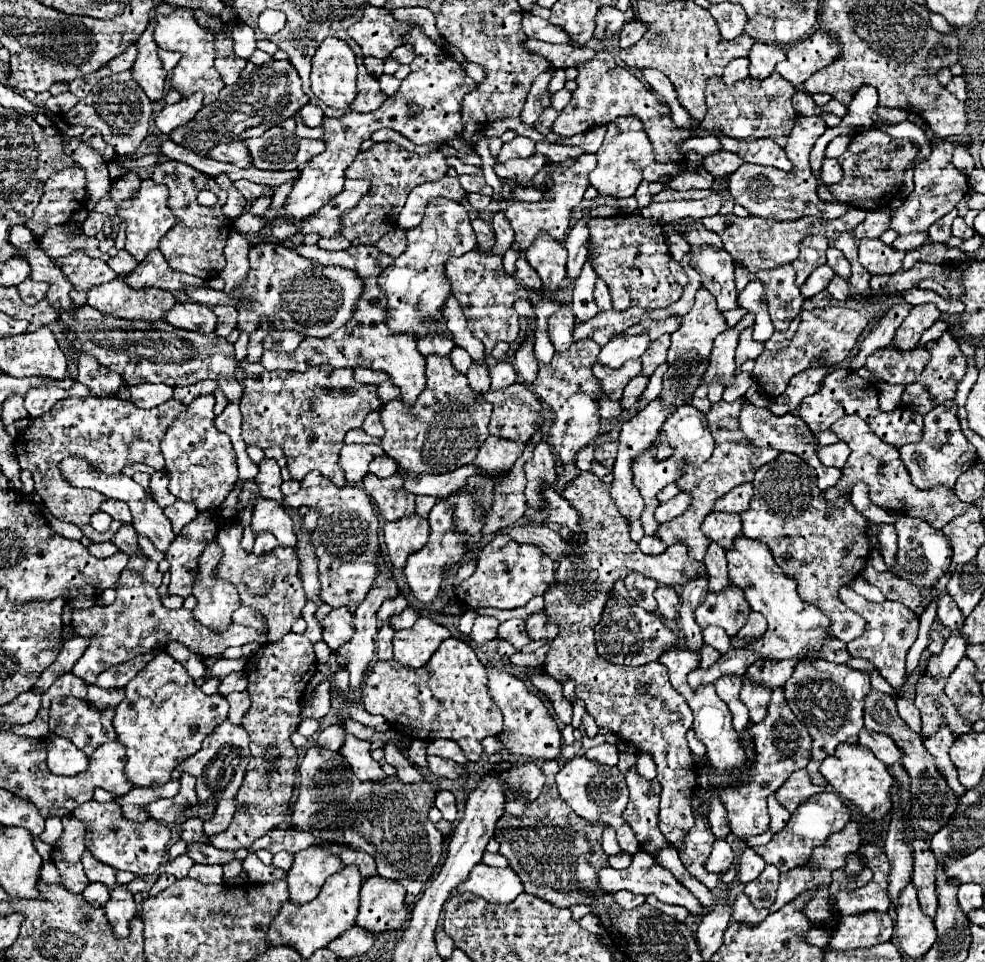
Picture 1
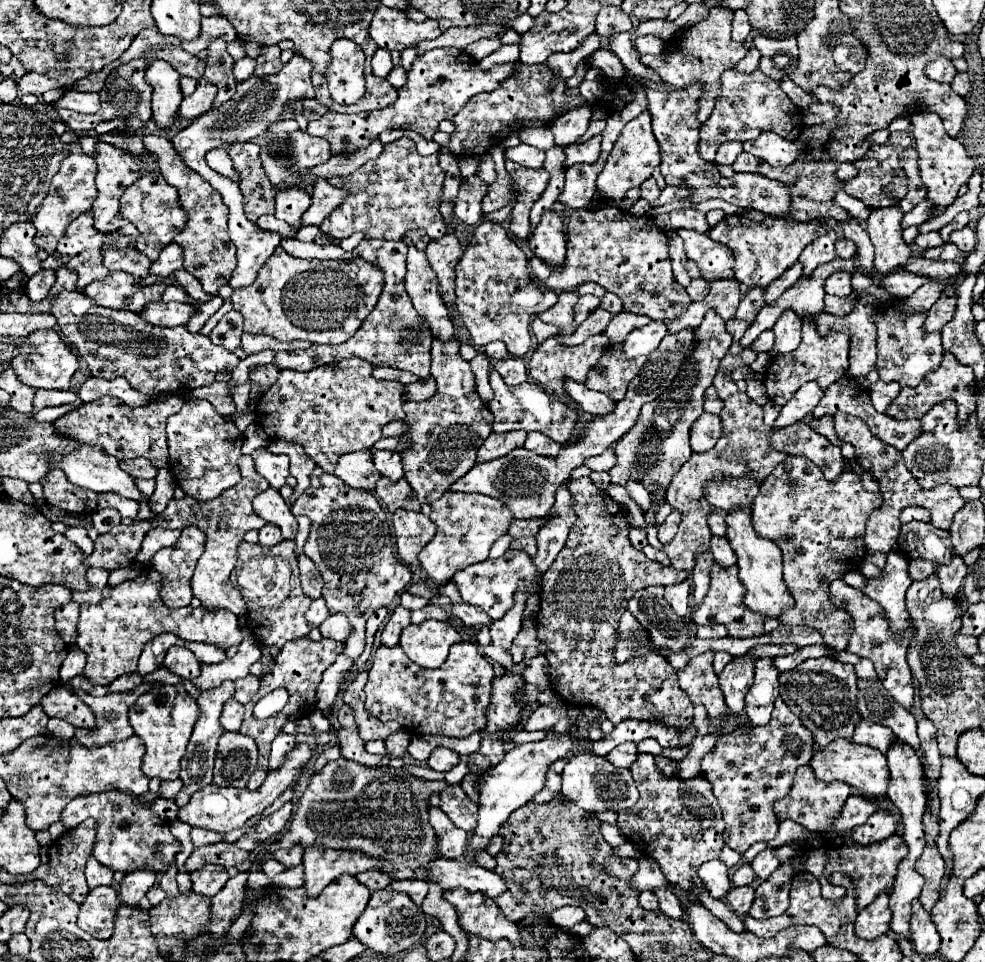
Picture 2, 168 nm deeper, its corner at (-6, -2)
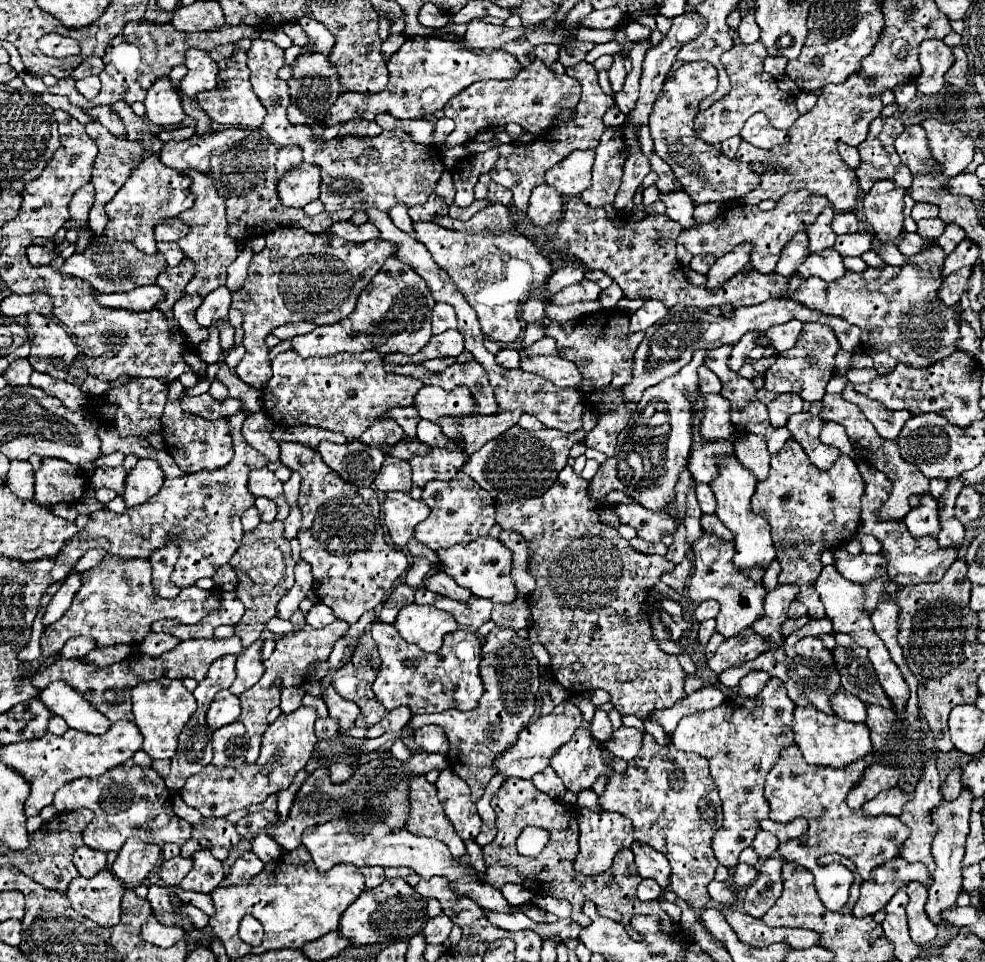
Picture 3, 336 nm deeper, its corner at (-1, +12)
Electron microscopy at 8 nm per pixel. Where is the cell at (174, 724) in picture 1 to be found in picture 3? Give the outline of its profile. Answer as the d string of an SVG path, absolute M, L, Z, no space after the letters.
M151 680L135 686L133 694L133 716L141 734L145 736L143 750L153 758L173 758L177 750L177 736L189 718L195 714L197 704L193 694L183 686L181 680Z

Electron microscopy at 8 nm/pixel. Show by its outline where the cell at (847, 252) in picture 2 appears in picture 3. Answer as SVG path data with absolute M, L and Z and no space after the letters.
M837 212L831 226L833 226L835 234L851 234L851 232L859 230L859 220L853 212Z

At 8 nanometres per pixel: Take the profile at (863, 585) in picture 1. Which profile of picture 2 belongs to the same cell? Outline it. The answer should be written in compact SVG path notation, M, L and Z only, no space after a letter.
M858 570L856 572L848 572L848 576L844 576L844 582L850 584L852 588L858 588L858 590L864 590L866 584L868 584L866 576L862 572L858 572Z

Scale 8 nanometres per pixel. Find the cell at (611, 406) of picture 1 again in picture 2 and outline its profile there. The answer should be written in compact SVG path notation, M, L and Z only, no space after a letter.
M568 380L566 392L578 402L578 406L584 412L588 412L592 416L606 416L606 414L614 412L614 408L616 408L616 402L610 396L606 396L604 392L590 390L584 384L574 382L574 380Z

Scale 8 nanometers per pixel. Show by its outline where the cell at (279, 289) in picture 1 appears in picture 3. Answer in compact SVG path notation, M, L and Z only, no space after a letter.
M283 226L265 234L267 246L253 256L249 264L249 276L241 290L233 292L233 308L243 314L243 346L245 356L237 364L237 376L253 386L263 388L263 384L271 378L271 362L269 362L269 346L265 338L283 324L289 322L315 322L333 324L341 318L349 316L355 310L357 296L367 288L371 278L381 270L385 258L397 252L397 246L387 240L369 240L353 244L337 236L327 234L309 234L303 228Z

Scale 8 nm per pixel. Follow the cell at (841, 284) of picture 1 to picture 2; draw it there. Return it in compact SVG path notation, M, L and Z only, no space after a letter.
M834 272L828 280L826 280L826 294L834 294L834 296L848 296L852 292L852 284L850 284L850 274L848 272Z

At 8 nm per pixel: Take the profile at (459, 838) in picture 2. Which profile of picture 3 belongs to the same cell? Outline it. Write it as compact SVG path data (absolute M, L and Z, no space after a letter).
M407 774L411 780L409 786L409 818L407 818L407 832L417 836L431 836L441 842L445 842L451 850L451 856L455 860L463 858L467 854L463 840L443 814L441 802L437 800L437 788L435 784L429 784L425 776L413 776Z

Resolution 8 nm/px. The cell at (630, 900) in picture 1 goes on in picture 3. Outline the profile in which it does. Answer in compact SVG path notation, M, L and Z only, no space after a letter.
M643 880L637 888L637 898L639 900L655 900L663 896L663 890L659 888L659 884L655 880Z

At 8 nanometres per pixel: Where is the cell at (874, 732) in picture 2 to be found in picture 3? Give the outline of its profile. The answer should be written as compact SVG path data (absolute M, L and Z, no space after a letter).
M845 688L837 690L833 696L831 696L831 708L835 710L835 714L843 720L849 720L849 722L865 722L865 704L853 696L851 692L847 692Z

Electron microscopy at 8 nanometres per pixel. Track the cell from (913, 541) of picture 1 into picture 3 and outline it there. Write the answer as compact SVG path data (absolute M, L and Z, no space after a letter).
M921 494L919 506L911 508L907 518L903 518L909 532L915 538L921 536L937 536L939 532L939 514L937 514L937 500L931 494Z

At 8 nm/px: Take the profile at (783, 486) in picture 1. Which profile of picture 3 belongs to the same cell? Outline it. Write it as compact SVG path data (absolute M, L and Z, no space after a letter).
M789 438L783 450L771 456L769 476L757 484L751 506L753 512L767 518L771 526L773 546L783 568L779 574L779 584L795 582L801 588L797 600L809 608L811 618L825 616L823 604L813 586L823 568L819 554L823 550L843 546L847 538L857 534L861 496L863 478L851 458L841 456L839 462L835 462L835 466L831 466L831 470L827 472L815 470L795 438Z

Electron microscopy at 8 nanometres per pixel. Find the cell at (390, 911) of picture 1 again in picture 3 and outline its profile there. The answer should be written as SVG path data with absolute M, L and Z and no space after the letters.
M401 878L385 880L377 888L365 890L357 898L357 902L347 908L347 914L343 914L343 922L339 924L337 932L355 946L413 938L415 934L423 934L423 926L427 922L425 908L427 900L421 894L415 894L415 890L407 886L407 882L403 882Z

